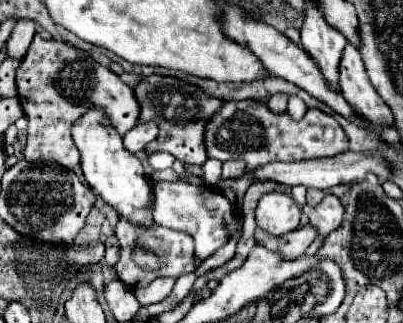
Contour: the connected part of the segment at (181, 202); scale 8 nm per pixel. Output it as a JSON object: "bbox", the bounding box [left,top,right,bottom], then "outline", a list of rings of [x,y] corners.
{"bbox":[153,180,239,262],"outline":[[[183,180],[179,182],[157,182],[153,186],[153,222],[165,228],[181,230],[193,236],[197,260],[203,262],[213,254],[213,250],[219,250],[223,244],[229,242],[229,238],[235,234],[239,224],[235,222],[231,214],[231,204],[227,198],[203,198],[205,188],[187,184]]]}

